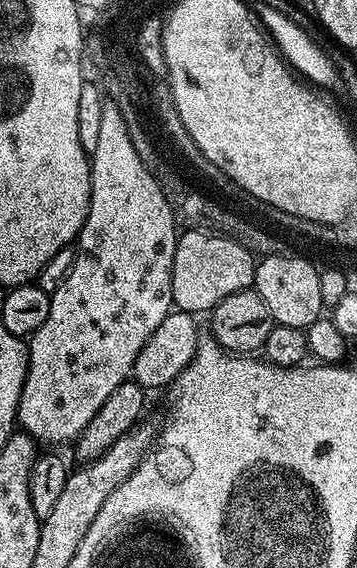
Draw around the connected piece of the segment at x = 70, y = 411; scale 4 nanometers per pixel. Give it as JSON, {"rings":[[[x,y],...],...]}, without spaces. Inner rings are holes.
{"rings":[[[105,102],[100,115],[101,129],[89,165],[91,202],[85,225],[75,241],[73,265],[64,282],[50,295],[49,317],[27,340],[29,369],[17,407],[17,424],[20,431],[42,445],[76,441],[87,422],[95,418],[99,406],[111,398],[115,386],[130,379],[143,342],[155,334],[162,316],[171,310],[169,273],[179,228],[171,219],[169,200],[162,193],[161,183],[139,160],[119,106]]]}

